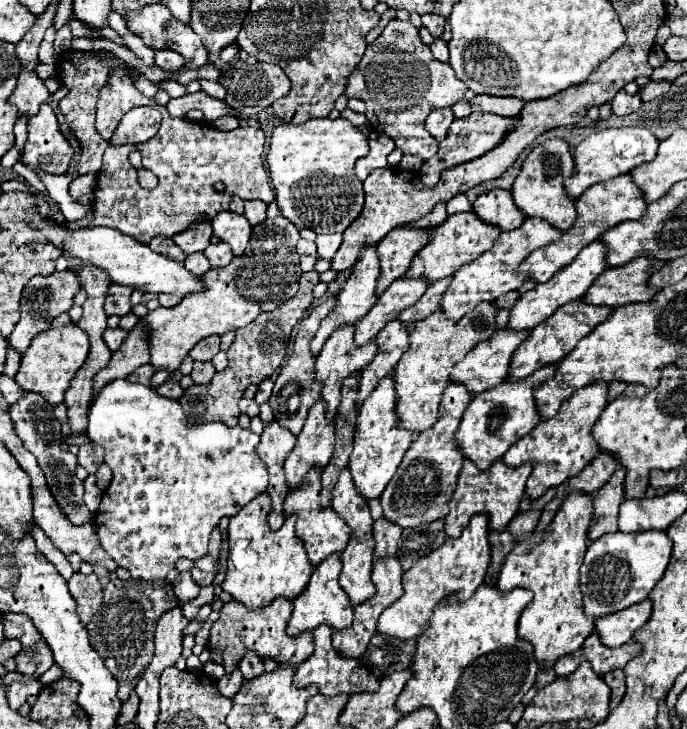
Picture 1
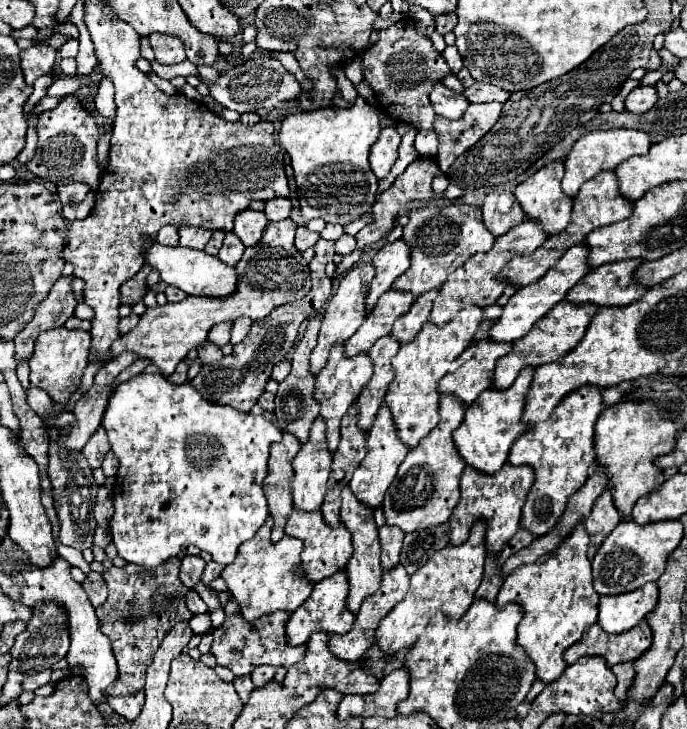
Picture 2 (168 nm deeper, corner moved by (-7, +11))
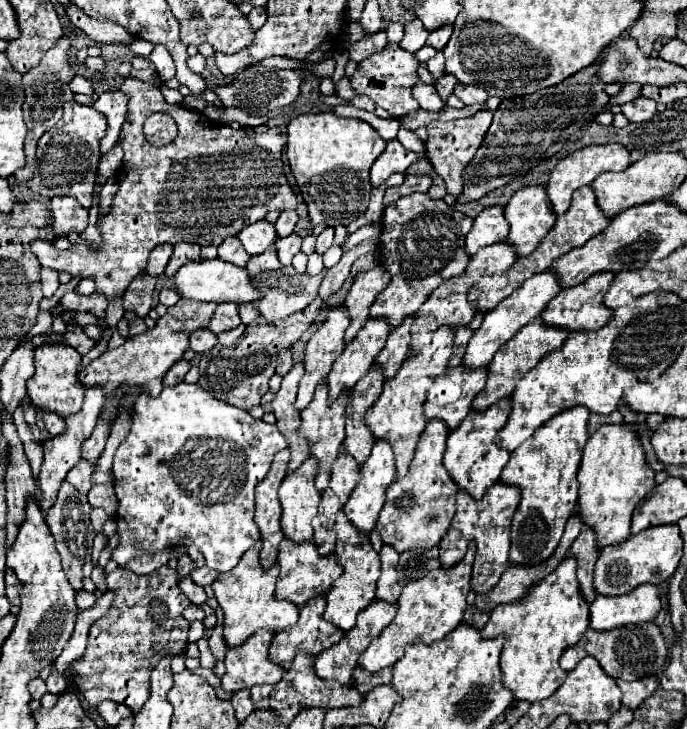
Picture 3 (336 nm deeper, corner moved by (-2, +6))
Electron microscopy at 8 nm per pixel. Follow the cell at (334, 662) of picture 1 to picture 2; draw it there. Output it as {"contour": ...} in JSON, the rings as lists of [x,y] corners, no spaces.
{"contour":[[[316,632],[306,642],[304,660],[288,668],[282,686],[288,690],[290,696],[300,696],[304,688],[312,688],[312,686],[320,690],[332,688],[332,690],[338,690],[340,694],[372,694],[378,690],[378,680],[366,674],[358,662],[344,662],[340,658],[334,658],[334,654],[328,650],[328,636],[324,636],[324,632]]]}

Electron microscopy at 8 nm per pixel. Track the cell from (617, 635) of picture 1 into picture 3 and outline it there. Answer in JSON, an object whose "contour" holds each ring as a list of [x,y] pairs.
{"contour":[[[639,585],[631,593],[619,597],[597,595],[589,609],[591,629],[607,631],[619,625],[639,625],[653,621],[661,609],[661,601],[655,585]]]}

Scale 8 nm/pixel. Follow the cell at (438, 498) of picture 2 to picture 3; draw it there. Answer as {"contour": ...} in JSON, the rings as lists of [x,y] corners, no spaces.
{"contour":[[[429,421],[419,439],[415,457],[403,479],[397,479],[387,489],[387,501],[377,519],[377,531],[383,543],[393,545],[399,553],[413,547],[433,547],[441,541],[455,515],[457,485],[443,465],[445,439],[449,435],[443,421]]]}

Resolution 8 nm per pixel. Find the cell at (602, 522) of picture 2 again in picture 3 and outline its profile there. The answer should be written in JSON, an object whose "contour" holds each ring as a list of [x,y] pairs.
{"contour":[[[585,527],[579,537],[575,539],[575,543],[571,545],[569,553],[577,559],[577,579],[583,591],[583,597],[587,601],[595,599],[595,589],[593,589],[593,567],[599,555],[599,545],[597,545],[597,537],[595,531]]]}

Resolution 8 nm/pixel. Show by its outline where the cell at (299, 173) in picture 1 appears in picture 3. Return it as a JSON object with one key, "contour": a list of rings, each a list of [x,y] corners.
{"contour":[[[333,113],[299,115],[287,125],[287,159],[313,225],[349,225],[365,213],[371,195],[369,169],[383,153],[385,141],[361,119],[337,117]]]}

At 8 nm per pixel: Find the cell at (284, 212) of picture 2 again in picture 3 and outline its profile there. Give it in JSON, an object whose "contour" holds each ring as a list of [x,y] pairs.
{"contour":[[[281,211],[279,219],[275,221],[275,229],[279,237],[287,237],[289,233],[293,233],[293,227],[297,223],[297,213],[295,211]]]}

